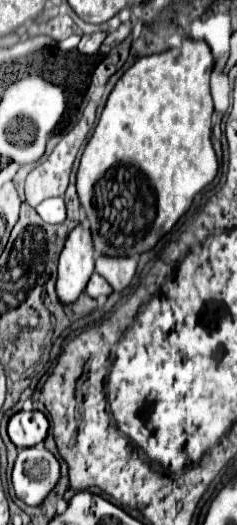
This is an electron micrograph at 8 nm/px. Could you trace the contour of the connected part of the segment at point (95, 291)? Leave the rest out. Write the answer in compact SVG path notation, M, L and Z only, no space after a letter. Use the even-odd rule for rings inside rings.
M93 274L91 276L91 280L89 280L89 284L87 284L87 290L85 290L91 298L107 298L107 296L111 296L111 292L113 292L113 288L107 284L107 280L103 280L103 276L99 276L99 274Z

